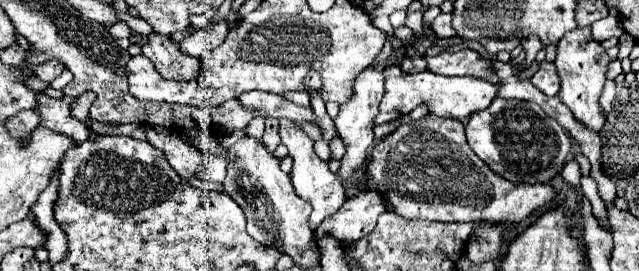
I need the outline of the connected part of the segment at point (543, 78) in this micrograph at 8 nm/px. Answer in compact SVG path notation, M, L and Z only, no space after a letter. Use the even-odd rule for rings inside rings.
M549 61L539 63L539 71L531 77L531 81L535 87L539 87L549 97L557 95L557 91L559 91L559 77L557 77L555 65Z

